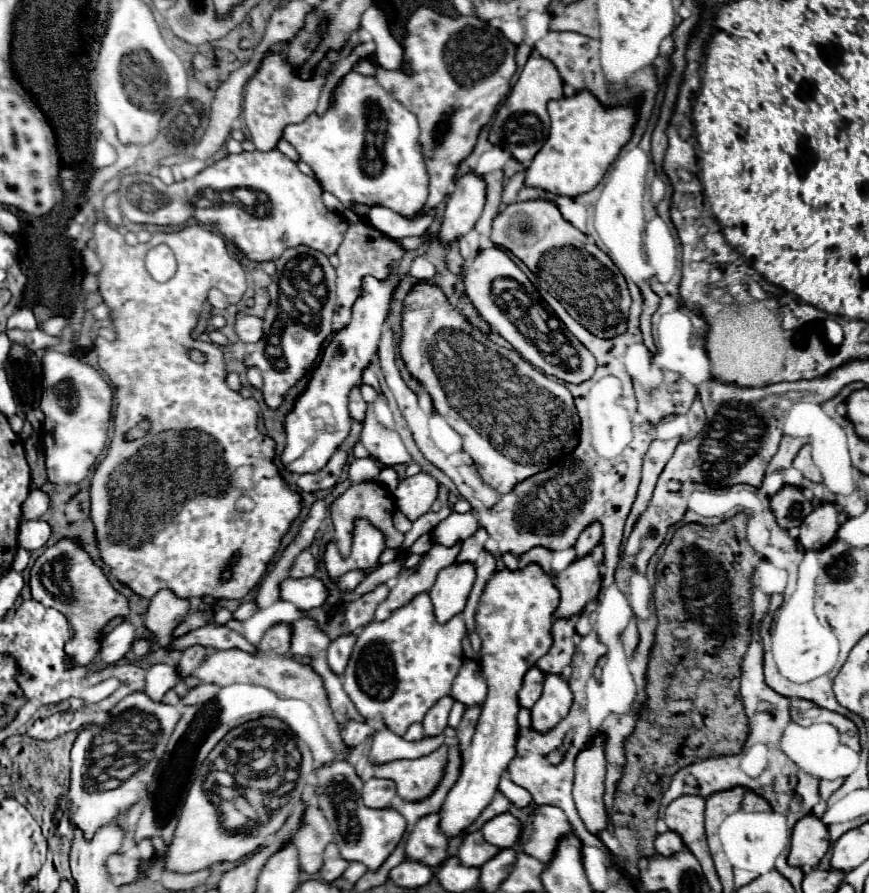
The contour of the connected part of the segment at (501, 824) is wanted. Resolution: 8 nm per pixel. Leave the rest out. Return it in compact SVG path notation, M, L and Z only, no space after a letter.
M503 813L487 821L481 829L487 843L495 845L497 849L509 849L517 843L517 837L521 833L521 823L511 813Z

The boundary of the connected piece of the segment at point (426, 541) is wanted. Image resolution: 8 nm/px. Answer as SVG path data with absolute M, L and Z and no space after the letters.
M425 533L423 537L419 537L419 541L415 541L415 545L411 545L409 547L409 553L407 555L425 555L427 551L431 549L431 535L429 533Z

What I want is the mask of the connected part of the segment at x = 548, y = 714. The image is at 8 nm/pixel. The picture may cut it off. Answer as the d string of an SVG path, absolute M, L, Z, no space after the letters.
M547 675L543 693L531 709L531 729L537 733L551 731L571 709L573 693L559 675Z

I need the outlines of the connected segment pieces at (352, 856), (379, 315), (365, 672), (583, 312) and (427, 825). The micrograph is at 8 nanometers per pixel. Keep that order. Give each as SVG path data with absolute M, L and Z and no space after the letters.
M345 759L331 761L317 769L317 807L325 813L331 829L333 829L333 843L339 847L341 857L345 861L359 861L367 869L377 871L385 859L393 853L397 843L405 833L405 819L393 809L369 809L361 803L361 789L363 781L357 777L355 767Z
M391 275L387 281L377 281L373 277L365 277L363 293L359 295L357 303L353 305L351 323L347 325L345 331L339 331L339 333L335 333L331 337L329 345L325 347L325 351L321 355L319 365L315 367L315 371L311 375L307 391L297 399L293 411L287 415L287 421L285 421L287 445L285 445L285 451L279 455L287 471L291 471L291 473L317 473L317 471L321 471L327 465L329 457L335 453L335 449L349 435L351 417L349 417L349 409L347 409L347 397L349 397L351 387L361 381L361 371L369 365L371 357L377 353L377 343L379 343L379 337L381 337L381 329L383 329L383 323L385 323L385 319L389 315L389 307L391 307L391 291L393 291L391 283L393 283L393 277L395 275Z
M427 593L417 595L409 605L397 609L387 621L373 621L357 631L357 643L353 647L349 665L341 677L349 699L363 719L373 719L377 713L383 715L383 723L397 735L403 735L409 725L421 723L425 713L445 695L451 693L451 683L463 663L461 641L467 635L461 615L455 615L449 623L437 623L433 617L433 605Z
M523 201L523 203L513 203L507 205L495 219L493 219L493 231L491 231L491 241L497 247L509 249L517 259L521 259L531 273L539 279L539 285L553 293L561 305L565 305L567 313L579 321L585 329L589 329L593 335L611 339L621 335L627 329L627 315L629 315L629 305L631 297L627 291L627 283L623 275L613 267L613 261L599 251L597 247L587 247L587 237L571 227L559 213L559 209L549 203L549 201Z
M433 813L433 815L423 817L415 825L413 833L409 835L407 847L405 847L407 857L411 861L419 861L429 867L437 867L437 865L441 865L441 861L445 861L445 857L449 857L447 855L449 837L441 831L439 821L441 821L441 817L437 813Z

